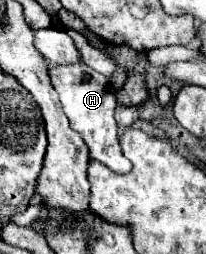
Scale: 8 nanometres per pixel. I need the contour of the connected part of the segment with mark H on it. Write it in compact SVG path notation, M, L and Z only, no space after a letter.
M86 64L54 66L50 70L50 78L56 92L60 94L60 102L62 102L64 114L70 120L72 130L76 130L82 136L82 140L90 148L90 156L114 172L120 172L120 174L130 172L130 162L124 158L118 144L118 126L114 122L116 96L114 96L114 88L110 80Z

